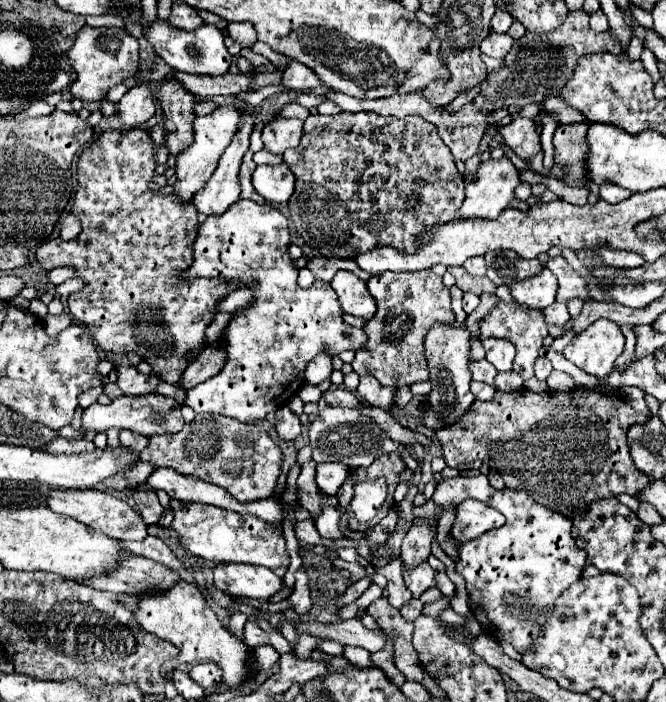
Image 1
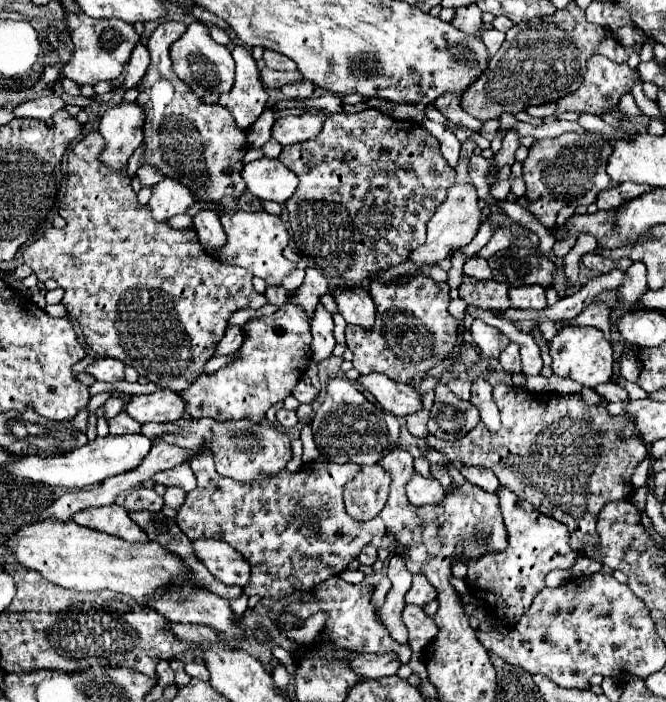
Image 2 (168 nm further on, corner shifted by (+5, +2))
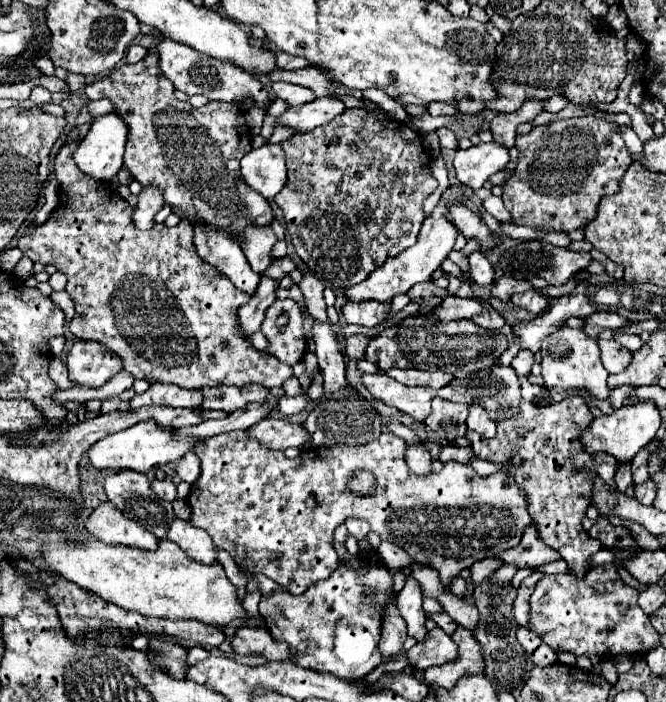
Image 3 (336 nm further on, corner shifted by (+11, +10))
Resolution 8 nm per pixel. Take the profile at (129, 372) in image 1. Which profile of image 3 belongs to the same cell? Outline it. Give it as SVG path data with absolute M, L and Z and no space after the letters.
M79 340L67 354L69 378L81 386L97 388L113 378L121 368L121 358L109 354L99 342Z

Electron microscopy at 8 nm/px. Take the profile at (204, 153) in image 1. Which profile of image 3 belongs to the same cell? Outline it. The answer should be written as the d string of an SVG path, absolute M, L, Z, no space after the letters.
M145 186L139 194L139 202L133 212L133 222L139 230L149 230L155 224L155 214L165 206L161 190L157 186Z

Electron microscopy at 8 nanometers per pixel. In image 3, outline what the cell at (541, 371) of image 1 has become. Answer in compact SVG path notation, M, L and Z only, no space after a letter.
M519 350L519 354L511 362L511 366L513 366L513 370L517 374L529 374L533 364L535 364L535 360L533 360L533 352L531 350Z

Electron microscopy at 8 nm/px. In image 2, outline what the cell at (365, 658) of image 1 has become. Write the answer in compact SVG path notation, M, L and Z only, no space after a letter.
M359 654L351 658L351 666L365 678L383 678L395 676L401 662L397 660L397 654Z

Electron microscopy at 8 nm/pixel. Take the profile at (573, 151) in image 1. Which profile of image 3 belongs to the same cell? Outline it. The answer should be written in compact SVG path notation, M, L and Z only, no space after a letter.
M595 116L557 120L537 126L529 134L517 136L515 146L519 148L519 160L515 168L515 178L503 184L503 202L505 208L511 212L515 224L525 224L541 230L555 228L569 232L587 226L589 220L593 220L597 214L599 200L617 192L621 176L633 162L623 138L617 132L617 124Z

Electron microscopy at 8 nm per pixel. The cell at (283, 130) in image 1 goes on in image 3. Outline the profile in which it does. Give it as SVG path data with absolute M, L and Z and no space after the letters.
M315 98L313 102L293 106L279 116L281 124L293 132L311 132L319 126L329 124L335 116L345 110L343 102L337 98Z

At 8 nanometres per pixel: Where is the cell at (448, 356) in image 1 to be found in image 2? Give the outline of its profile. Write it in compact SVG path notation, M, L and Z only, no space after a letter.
M437 384L435 402L429 414L429 432L441 440L459 440L479 422L479 410L459 400L445 384Z

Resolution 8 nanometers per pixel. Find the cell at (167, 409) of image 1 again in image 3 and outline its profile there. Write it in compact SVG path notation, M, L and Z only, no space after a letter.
M151 384L143 394L135 394L131 400L131 410L141 406L169 406L169 408L197 408L201 404L199 390L185 390L173 384Z

